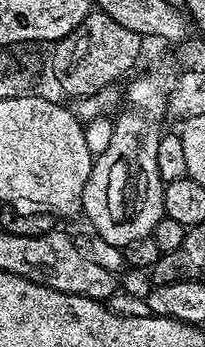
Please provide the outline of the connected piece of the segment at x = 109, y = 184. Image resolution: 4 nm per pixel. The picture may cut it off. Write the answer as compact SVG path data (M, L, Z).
M158 60L127 81L126 108L111 121L106 148L95 157L88 183L84 186L81 213L88 218L93 233L118 249L149 237L159 220L165 217L165 182L157 164L157 148L162 135L158 119L167 115L177 75L177 68L166 60Z

